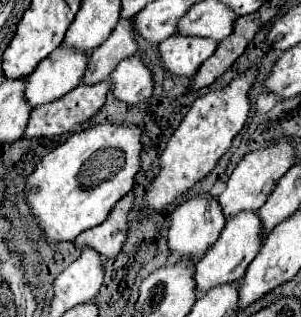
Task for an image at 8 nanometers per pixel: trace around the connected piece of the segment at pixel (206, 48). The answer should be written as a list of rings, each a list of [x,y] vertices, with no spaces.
[[[173,35],[159,43],[161,67],[165,73],[175,77],[191,77],[197,73],[201,63],[213,55],[217,43],[203,37],[179,37]]]

